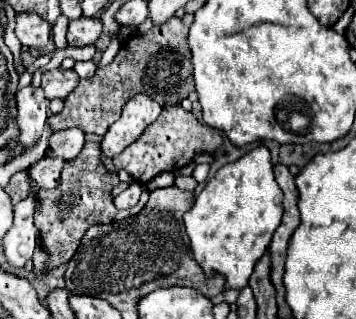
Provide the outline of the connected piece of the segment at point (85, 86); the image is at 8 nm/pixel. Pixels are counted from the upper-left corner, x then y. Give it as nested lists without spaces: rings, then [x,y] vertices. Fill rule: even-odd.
[[[170,17],[166,23],[152,27],[148,33],[136,33],[122,43],[114,61],[106,67],[98,67],[94,77],[82,79],[74,89],[72,97],[64,103],[60,115],[50,115],[48,125],[52,131],[62,131],[78,127],[84,133],[104,135],[108,127],[120,117],[122,105],[136,93],[150,95],[156,103],[178,105],[194,89],[190,47],[188,47],[188,27],[178,17]],[[178,27],[178,41],[176,41]]]

